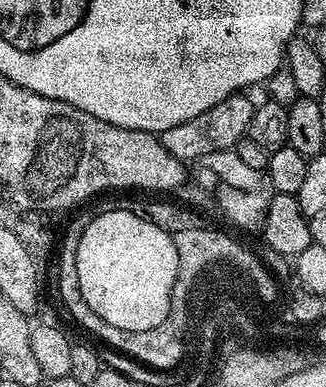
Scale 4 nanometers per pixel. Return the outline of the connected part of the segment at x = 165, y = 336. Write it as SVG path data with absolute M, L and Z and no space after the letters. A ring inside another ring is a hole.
M72 221L64 238L59 238L58 253L60 249L60 301L68 308L68 313L84 329L89 329L96 337L101 337L112 349L121 349L133 362L147 365L149 369L176 369L180 360L186 355L186 345L176 345L176 329L172 325L159 325L150 331L122 331L118 327L110 327L106 319L102 319L94 311L90 311L90 303L82 299L78 279L76 278L76 252L80 242L80 233L84 230L85 222Z

